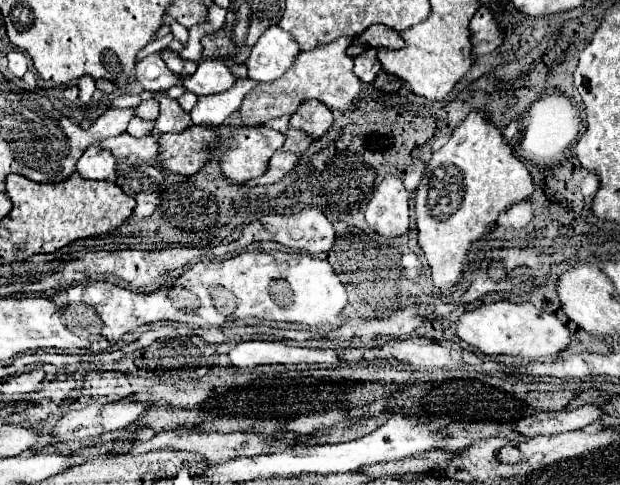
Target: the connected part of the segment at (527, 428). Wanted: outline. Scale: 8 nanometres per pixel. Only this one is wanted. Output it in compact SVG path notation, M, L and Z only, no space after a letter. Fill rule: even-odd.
M580 406L576 410L558 410L558 412L538 412L514 422L514 430L522 436L554 436L558 432L582 430L584 426L596 422L602 416L598 406Z

